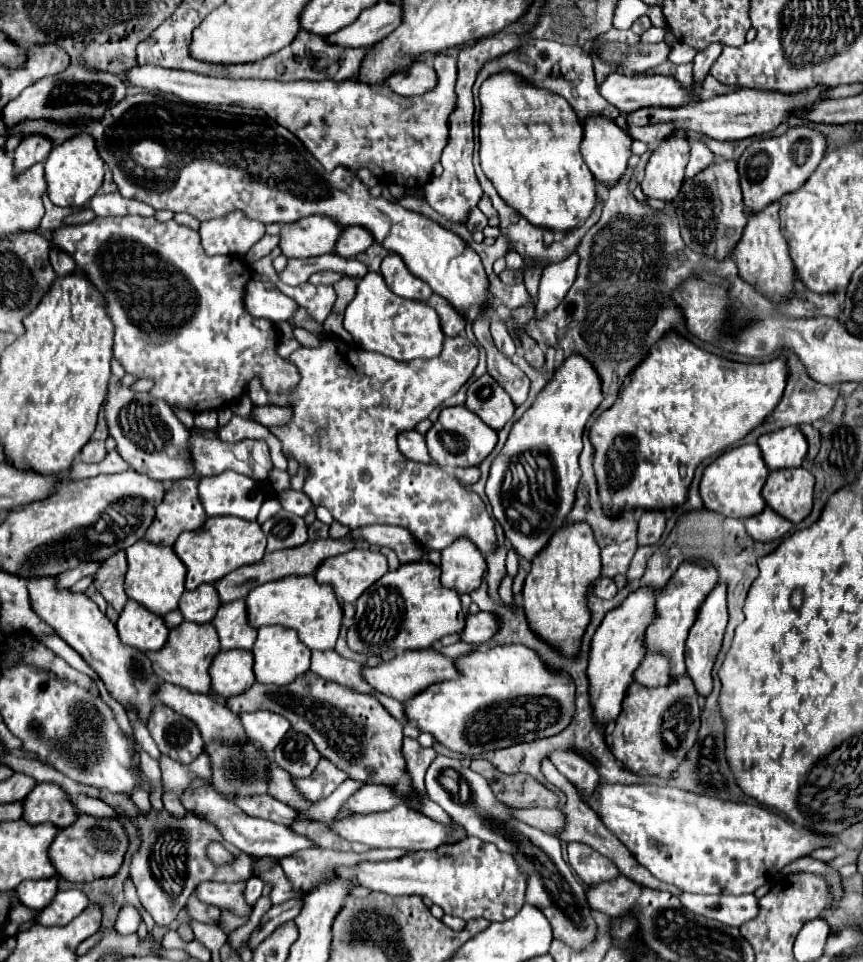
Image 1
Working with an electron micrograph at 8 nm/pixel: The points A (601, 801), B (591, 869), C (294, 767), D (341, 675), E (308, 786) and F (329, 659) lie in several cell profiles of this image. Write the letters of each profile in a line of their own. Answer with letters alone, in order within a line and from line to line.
A
B
C
D F
E

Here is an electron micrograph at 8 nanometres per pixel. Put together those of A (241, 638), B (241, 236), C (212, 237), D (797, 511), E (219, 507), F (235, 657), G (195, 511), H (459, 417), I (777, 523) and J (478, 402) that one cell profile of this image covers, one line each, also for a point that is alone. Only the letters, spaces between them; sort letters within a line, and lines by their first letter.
A
B C
D
E
F
G
H
I
J

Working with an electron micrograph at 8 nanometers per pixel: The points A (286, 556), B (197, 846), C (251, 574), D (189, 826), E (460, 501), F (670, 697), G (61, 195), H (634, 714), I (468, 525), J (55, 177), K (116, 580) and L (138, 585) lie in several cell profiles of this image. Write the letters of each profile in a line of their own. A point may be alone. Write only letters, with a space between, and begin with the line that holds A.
A C
B D
E I
F H
G J
K
L

